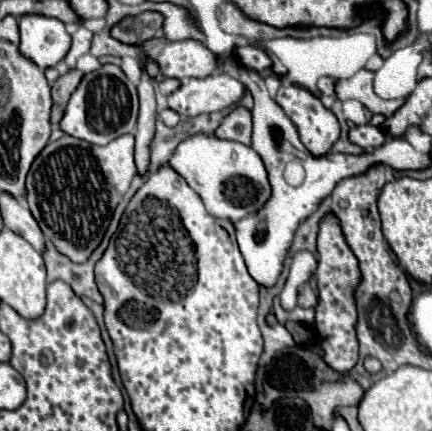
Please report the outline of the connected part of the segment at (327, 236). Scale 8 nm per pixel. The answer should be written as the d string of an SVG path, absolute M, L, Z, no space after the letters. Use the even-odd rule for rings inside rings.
M323 215L317 235L317 289L319 299L315 305L315 329L323 349L323 361L337 373L349 375L359 361L359 343L357 343L357 303L353 291L361 283L361 269L351 247L345 243L341 223L337 215Z

